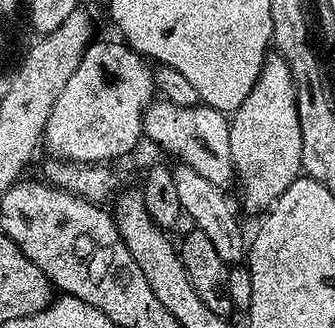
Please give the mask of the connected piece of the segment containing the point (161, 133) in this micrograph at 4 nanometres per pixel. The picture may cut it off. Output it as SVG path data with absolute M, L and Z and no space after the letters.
M153 101L144 108L143 138L147 142L149 139L150 142L157 143L183 166L194 169L194 173L224 189L228 187L227 183L233 182L234 179L229 122L229 116L216 107L183 107L167 101Z

